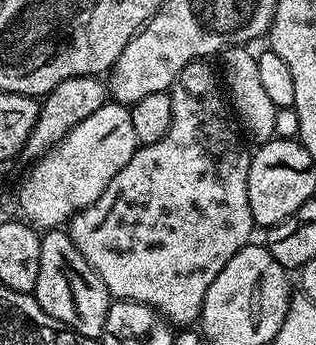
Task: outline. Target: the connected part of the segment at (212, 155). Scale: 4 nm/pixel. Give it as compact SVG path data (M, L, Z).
M196 61L181 69L181 73L175 78L175 83L169 92L173 105L173 125L169 125L169 133L165 133L165 137L161 137L161 141L142 144L135 156L129 161L129 165L125 165L125 169L121 169L121 173L117 173L117 177L113 177L113 181L109 181L105 193L101 193L101 197L97 197L97 201L93 201L93 205L78 211L69 224L69 234L73 245L77 245L77 249L81 249L81 257L85 257L85 261L89 261L89 265L93 265L97 277L101 277L101 281L105 281L105 289L111 294L112 300L128 299L149 305L172 325L191 325L194 324L191 323L194 319L196 322L202 316L205 293L209 293L209 285L213 285L213 281L217 281L217 273L221 273L221 269L225 269L225 265L229 265L232 257L242 247L248 246L250 239L247 238L250 237L251 231L253 232L251 210L249 209L249 165L252 152L247 151L246 145L239 140L241 131L236 120L232 118L233 111L225 98L220 76L217 74L216 68L214 71L209 64L210 62L207 61Z

